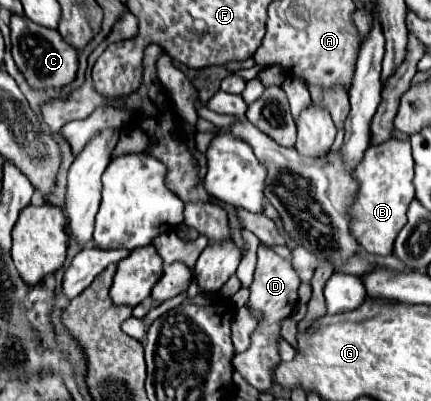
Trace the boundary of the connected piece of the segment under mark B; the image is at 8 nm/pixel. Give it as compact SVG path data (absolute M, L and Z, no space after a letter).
M388 139L386 143L372 145L366 151L364 161L354 171L360 189L356 193L356 203L352 209L352 233L362 249L376 255L390 255L394 249L394 239L406 225L406 211L414 199L414 161L410 151L410 141Z

